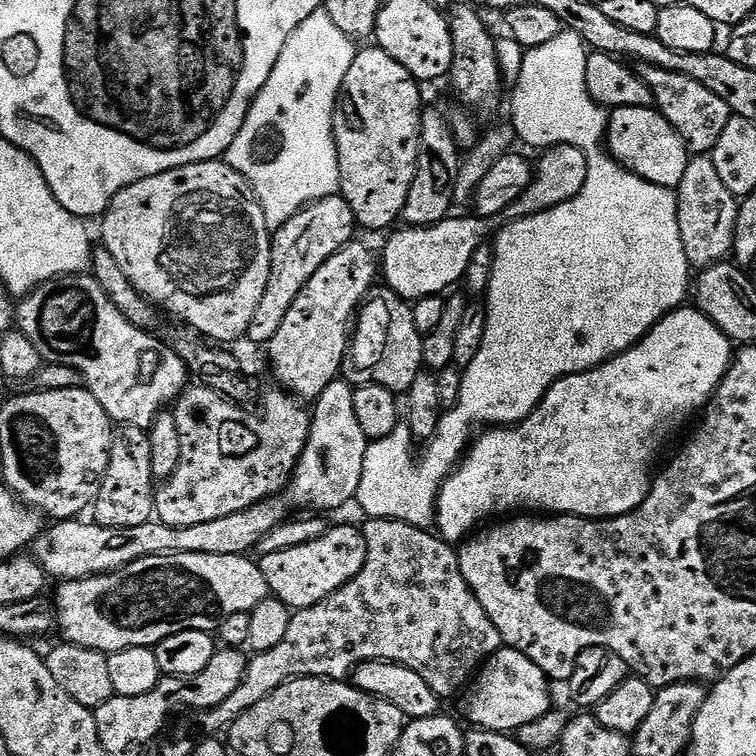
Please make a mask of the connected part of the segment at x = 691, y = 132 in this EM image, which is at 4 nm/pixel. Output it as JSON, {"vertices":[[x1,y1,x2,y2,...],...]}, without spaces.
{"vertices":[[652,64,643,65,639,73,646,82,646,86,650,86,654,94,655,107,678,132,689,152,692,154,711,153,718,138,722,138,722,130,726,130,726,122,733,116,726,102,722,102,718,94,710,94,710,90,702,86,702,82,694,82,694,78,686,78,686,74,662,70]]}

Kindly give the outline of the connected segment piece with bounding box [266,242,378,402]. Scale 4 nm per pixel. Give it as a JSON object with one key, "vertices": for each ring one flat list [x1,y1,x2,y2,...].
{"vertices":[[359,242,342,246,338,254,326,258,326,262,318,266,318,274,314,274,314,278,310,278,310,282,302,286,298,298,294,298,294,306,290,306,290,314,286,314,282,326,278,326,278,334,274,334,274,338,266,345,272,372,280,383,277,385,283,391,295,396,301,402,314,402,320,397,322,390,330,386,330,382,337,380,350,352,350,329,353,327,354,317,377,283,376,278,378,280,377,253,372,253,366,245]]}

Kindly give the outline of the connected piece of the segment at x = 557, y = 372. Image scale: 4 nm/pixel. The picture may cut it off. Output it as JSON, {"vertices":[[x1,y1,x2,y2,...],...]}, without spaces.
{"vertices":[[561,30,558,38,551,42,546,42,546,46,529,48,525,51,524,61,522,62,521,76,516,81,512,92,512,124,516,127,516,132,532,148,547,150,559,144,569,144,577,147,588,156,589,176,586,178,586,184,573,200,565,204,554,206,545,212,534,214,530,217,524,217,516,220,512,224,506,225,501,229,498,236,495,237,494,247,496,257,494,258,494,270,490,278,490,286,486,293,486,307,488,309,488,329,486,338,482,338,482,350,478,350,478,355,474,357,474,362,463,369,462,375,462,394,458,398,458,406,454,409,445,411,438,422,438,430,427,445,428,453,417,462,412,457,412,431,407,423,401,422,394,426,386,438,371,441,366,450,366,463,362,466,362,482,358,482,358,494,355,503,360,504,360,508,365,513,365,517,377,520,386,518,387,520,401,520,407,524,413,524,419,528,431,529,436,515,436,499,440,496,440,488,445,480,456,470,456,465,460,463,470,441,473,439,474,431,472,427,475,424,484,424,480,426,511,426,525,420,532,411,540,404,541,398,548,393,548,387,560,380,564,376,573,376,579,372,589,372,591,368,597,368,600,364,605,364,612,357,622,354,626,349,632,348,640,343,642,337,647,336,648,331,669,312,676,311,685,303,684,295,689,295,690,280,688,284,688,272,690,265,686,258,686,250,682,242,682,234,678,230,678,210,676,209,676,197,669,189,660,185,651,184,638,177,635,173,628,171,619,163,605,148,605,132,608,130,609,113,600,105,595,104,586,90,586,62,588,61,589,49,586,47,584,39,578,34]]}

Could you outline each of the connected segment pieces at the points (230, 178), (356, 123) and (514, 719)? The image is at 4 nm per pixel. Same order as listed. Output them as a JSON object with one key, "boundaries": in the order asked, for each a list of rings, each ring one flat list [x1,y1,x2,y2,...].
{"boundaries":[[[223,159,203,160,197,164,187,164,174,170,166,170,162,174,154,174,154,178,142,178,142,182,134,182,134,186,126,186,110,202,108,211,102,217,104,223,103,247,114,254,114,262,122,266,122,274,130,278,130,282,151,303,173,312,180,320,189,324,193,333,207,338,212,342,228,342,224,340,236,340,247,337,250,318,254,318,254,310,258,310,258,302,262,302,262,294,266,294,266,282,270,278,270,262,272,261,272,237,273,233,266,226,266,214,262,214,262,206,254,194,254,190,248,185,248,180,238,174]],[[379,46,372,48,361,47,357,51,354,62,350,70,346,70,346,78,340,87,340,94,336,101,336,116,332,120,332,136,336,139,336,149,338,150,338,166,340,167,340,191,339,195,344,197,346,202,350,202,350,210,354,210,354,218,361,229,369,228,372,232,380,232,383,228,391,229,395,220,399,221,404,215,406,206,406,194,410,194,410,182,414,182,416,173,416,159,418,158,418,146,420,145,420,114,422,103,420,104,421,85,408,73,406,66,394,62,390,54,386,54]],[[504,646,496,655,479,669,475,677,476,689,472,692,472,701,468,704,468,716,473,720,477,729,485,732,507,732,515,734,528,722,542,718,547,712,553,711,552,692,548,675,526,654]]]}

